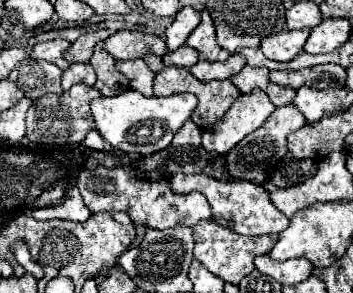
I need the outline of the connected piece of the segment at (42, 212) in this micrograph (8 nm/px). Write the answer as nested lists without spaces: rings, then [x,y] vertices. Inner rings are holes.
[[[71,187],[67,191],[65,201],[51,205],[51,207],[41,207],[35,211],[29,211],[31,217],[39,219],[39,221],[47,221],[47,219],[65,219],[65,221],[87,221],[91,217],[91,211],[85,207],[83,197],[79,195],[79,189]]]

